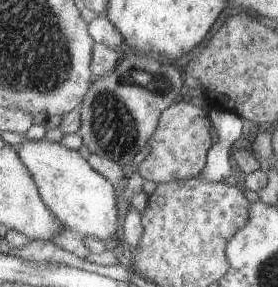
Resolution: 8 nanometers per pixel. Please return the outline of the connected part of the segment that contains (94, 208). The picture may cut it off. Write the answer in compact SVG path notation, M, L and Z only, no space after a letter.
M24 138L23 144L16 148L23 164L35 179L42 201L68 230L82 238L99 238L105 244L117 240L115 232L119 226L119 210L115 186L93 170L79 151L47 142L45 138L38 141Z

